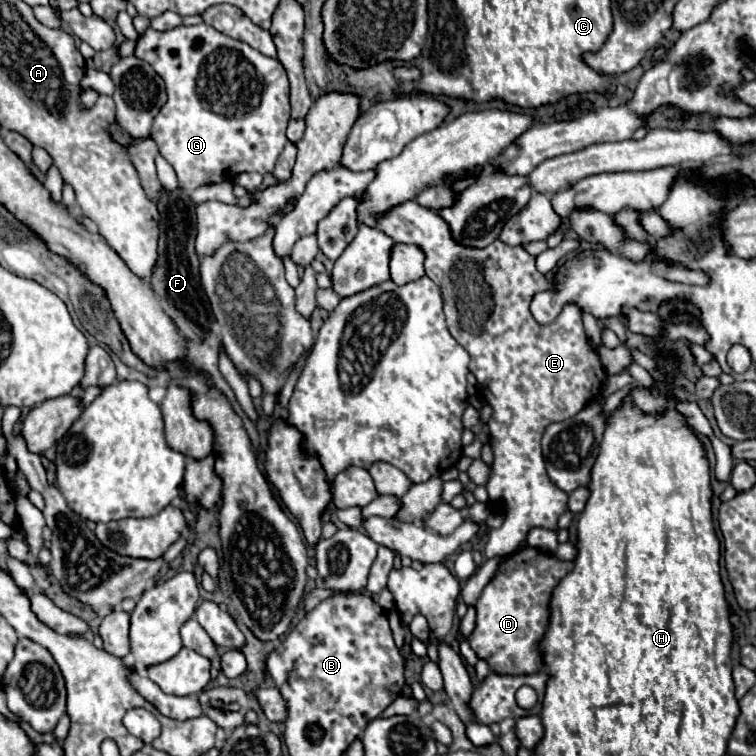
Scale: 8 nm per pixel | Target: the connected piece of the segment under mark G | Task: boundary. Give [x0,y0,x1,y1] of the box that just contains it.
[133,23,291,191]

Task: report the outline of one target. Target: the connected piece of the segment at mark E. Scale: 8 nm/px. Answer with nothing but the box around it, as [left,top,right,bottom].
[379,201,607,557]

